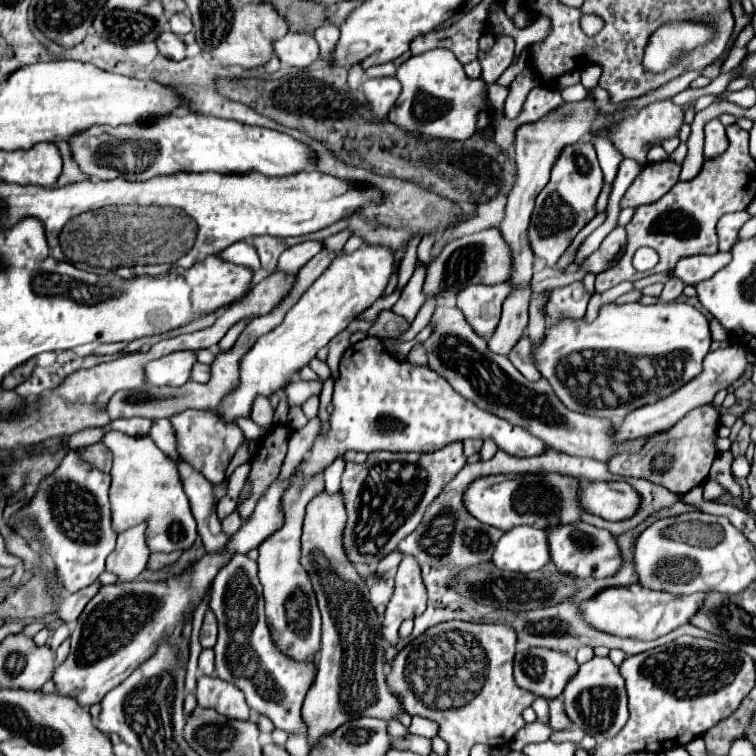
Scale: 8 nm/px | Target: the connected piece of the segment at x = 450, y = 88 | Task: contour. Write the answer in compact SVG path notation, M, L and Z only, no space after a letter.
M441 48L411 56L397 68L397 80L401 82L403 92L389 112L389 120L407 130L407 134L415 134L415 138L449 140L467 140L475 134L475 122L483 102L485 82L481 78L467 78L455 54Z

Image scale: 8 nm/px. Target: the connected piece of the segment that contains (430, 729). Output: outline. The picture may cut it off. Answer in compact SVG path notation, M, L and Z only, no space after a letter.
M415 716L411 726L409 726L409 732L417 734L417 736L423 736L423 738L435 738L439 728L437 728L435 722L431 722L427 718L421 718L421 716Z

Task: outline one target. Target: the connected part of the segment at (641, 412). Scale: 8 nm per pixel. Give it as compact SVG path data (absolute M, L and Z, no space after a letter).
M727 346L727 348L719 348L715 352L709 352L705 356L703 372L697 378L687 382L683 388L673 392L671 396L667 396L667 398L663 398L663 400L659 400L655 404L649 404L649 406L633 410L621 424L617 424L617 434L619 434L617 438L619 440L631 440L631 438L639 438L639 436L647 436L647 434L655 434L659 430L671 428L689 410L693 410L697 406L703 406L703 404L711 404L715 394L719 390L723 390L723 388L729 388L747 370L747 366L749 366L749 362L747 362L745 350L739 348L739 346Z

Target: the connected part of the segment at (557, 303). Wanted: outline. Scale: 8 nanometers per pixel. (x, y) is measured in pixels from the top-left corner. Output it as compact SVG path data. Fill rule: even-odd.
M575 281L569 286L551 290L549 304L545 306L549 324L555 324L563 318L583 318L589 298L591 294L585 290L582 281Z

